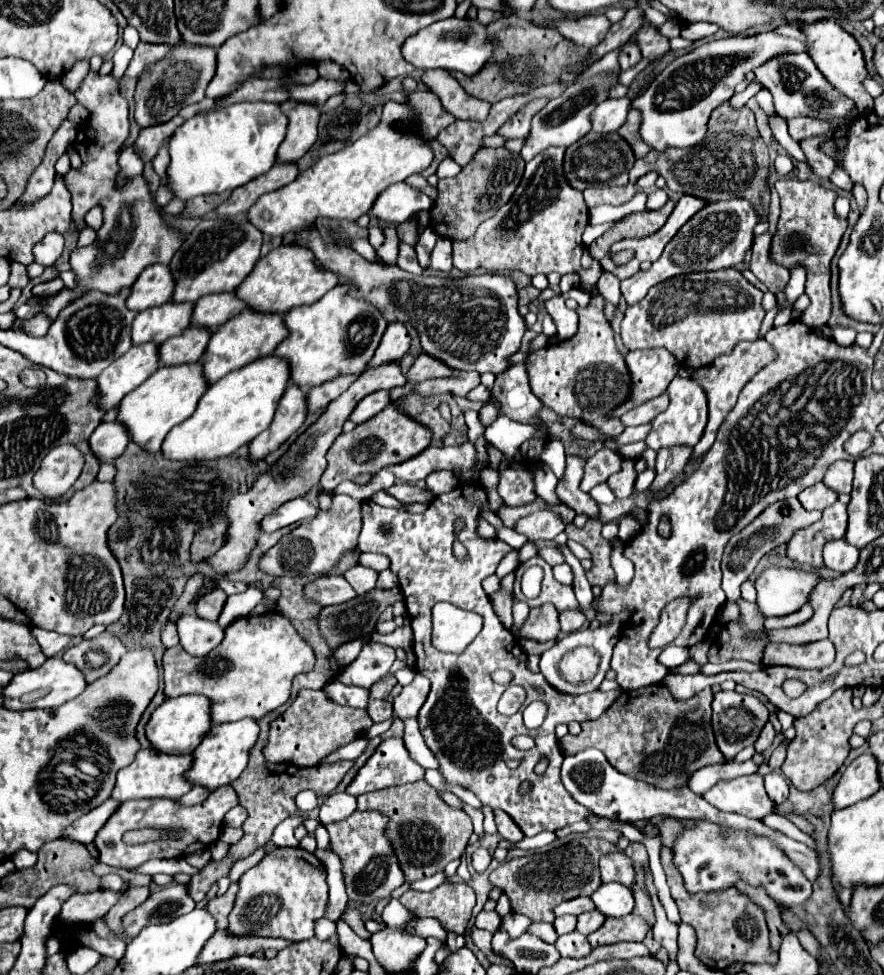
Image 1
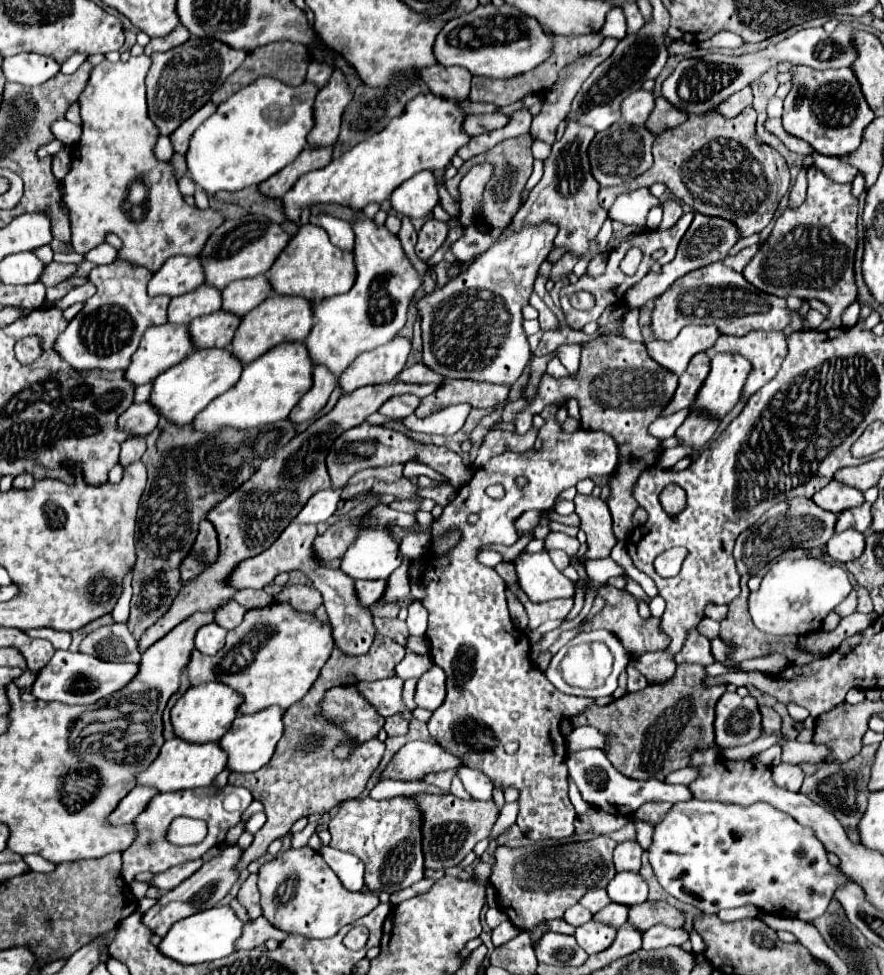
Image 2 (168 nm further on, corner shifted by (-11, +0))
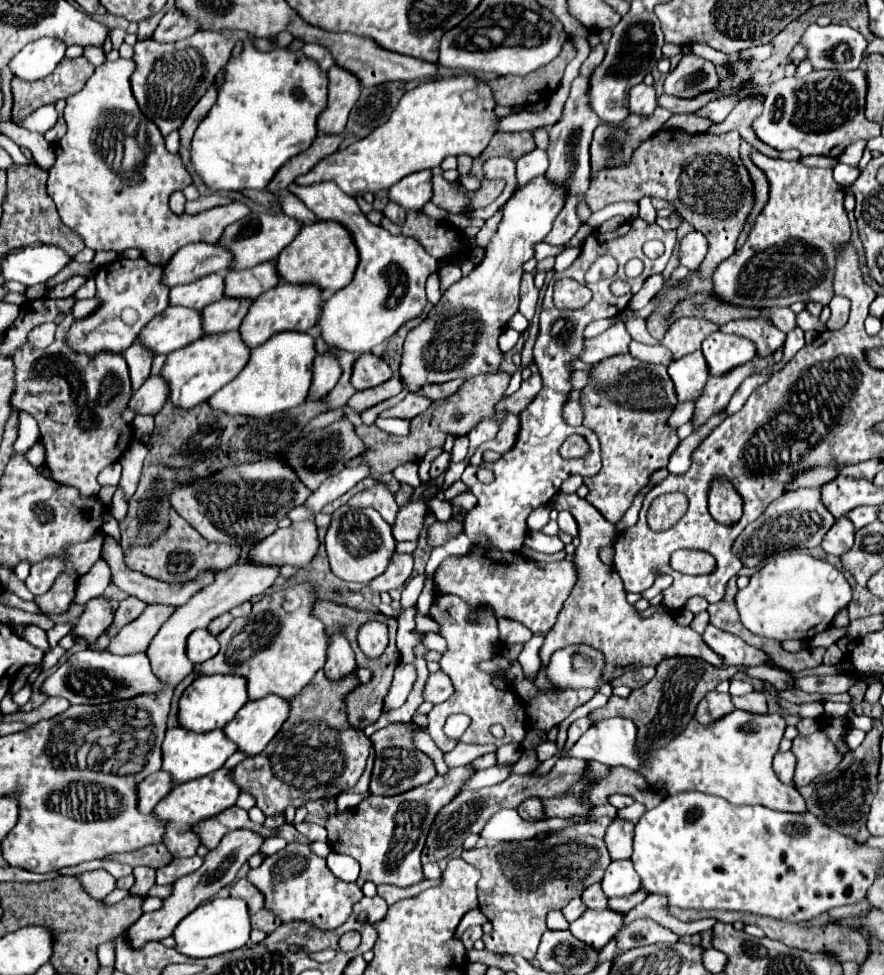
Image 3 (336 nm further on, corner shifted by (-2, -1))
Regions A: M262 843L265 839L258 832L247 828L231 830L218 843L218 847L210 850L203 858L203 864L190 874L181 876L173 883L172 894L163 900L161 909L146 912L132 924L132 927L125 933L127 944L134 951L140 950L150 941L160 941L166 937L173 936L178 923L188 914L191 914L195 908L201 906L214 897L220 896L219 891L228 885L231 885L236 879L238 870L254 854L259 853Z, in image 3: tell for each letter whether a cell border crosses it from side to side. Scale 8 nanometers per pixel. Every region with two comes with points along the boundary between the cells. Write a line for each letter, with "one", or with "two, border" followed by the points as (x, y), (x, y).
A: one

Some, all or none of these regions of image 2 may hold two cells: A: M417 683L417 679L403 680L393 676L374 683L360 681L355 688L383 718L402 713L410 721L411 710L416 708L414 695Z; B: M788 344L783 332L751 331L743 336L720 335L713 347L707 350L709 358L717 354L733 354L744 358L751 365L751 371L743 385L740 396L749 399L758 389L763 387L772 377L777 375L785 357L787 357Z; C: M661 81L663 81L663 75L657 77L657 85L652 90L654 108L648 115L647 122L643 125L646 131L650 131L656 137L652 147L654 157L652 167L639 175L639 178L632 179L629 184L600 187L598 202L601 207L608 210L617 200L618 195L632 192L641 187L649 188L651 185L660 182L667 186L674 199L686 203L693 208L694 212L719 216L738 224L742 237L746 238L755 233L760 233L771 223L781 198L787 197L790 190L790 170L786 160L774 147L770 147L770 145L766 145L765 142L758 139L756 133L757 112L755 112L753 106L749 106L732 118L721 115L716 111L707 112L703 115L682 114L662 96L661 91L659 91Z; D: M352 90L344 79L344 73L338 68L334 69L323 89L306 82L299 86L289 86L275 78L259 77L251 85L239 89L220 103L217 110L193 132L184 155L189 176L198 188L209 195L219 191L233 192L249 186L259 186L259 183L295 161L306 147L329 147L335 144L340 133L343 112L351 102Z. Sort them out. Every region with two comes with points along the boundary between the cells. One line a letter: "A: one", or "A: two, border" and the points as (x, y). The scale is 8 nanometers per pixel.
A: two, border (404, 680), (401, 689), (401, 700), (410, 710)
B: one
C: two, border (688, 114), (681, 123), (656, 138)
D: two, border (319, 89), (312, 104), (313, 124), (305, 137), (307, 146)

